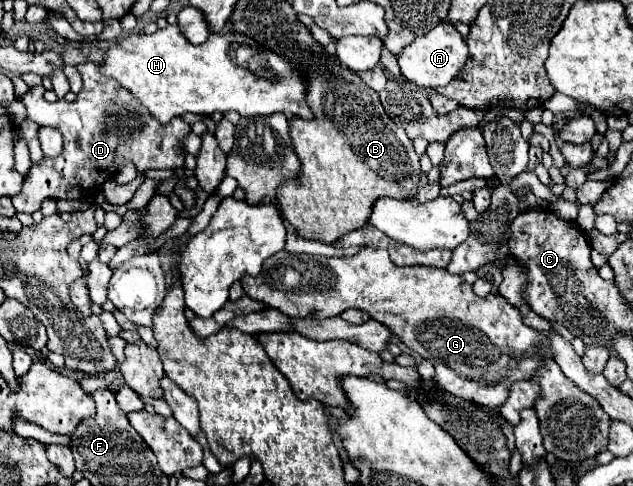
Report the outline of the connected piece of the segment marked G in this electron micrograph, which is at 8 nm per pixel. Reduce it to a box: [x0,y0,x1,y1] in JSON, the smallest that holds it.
[240,248,552,410]

